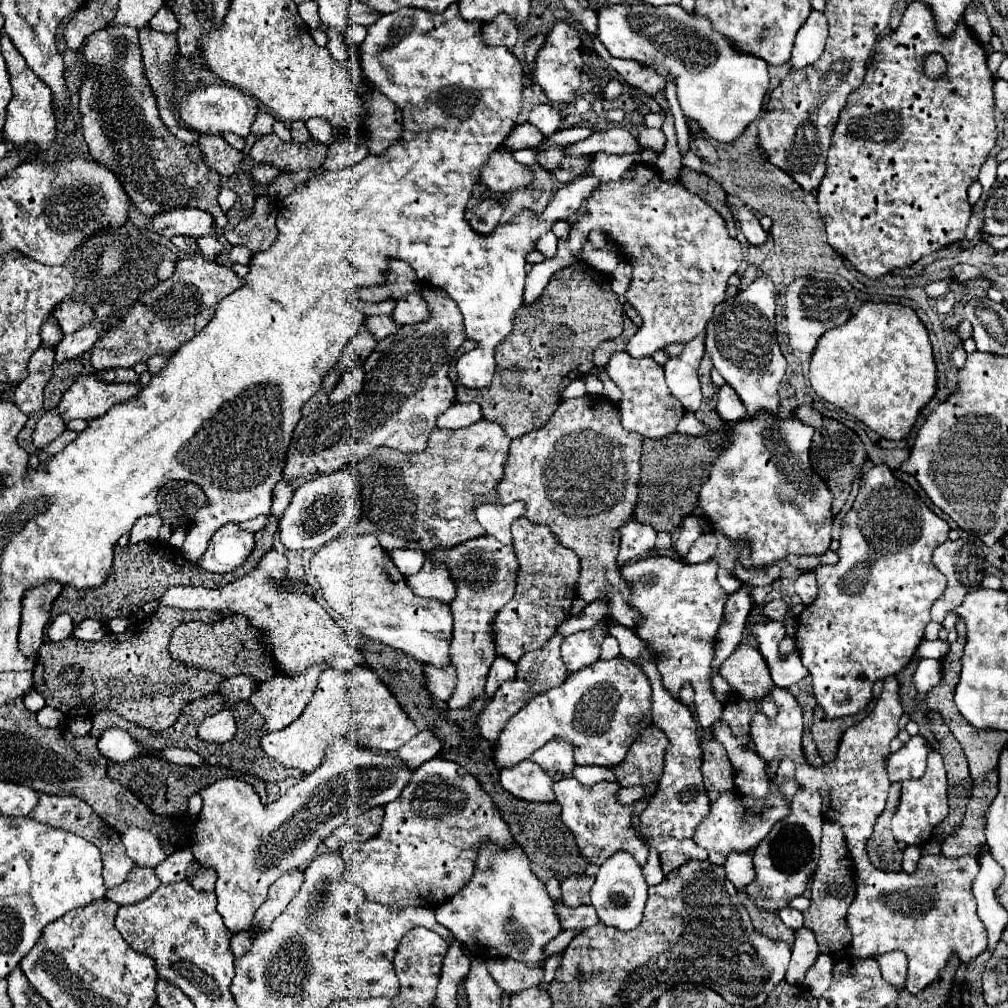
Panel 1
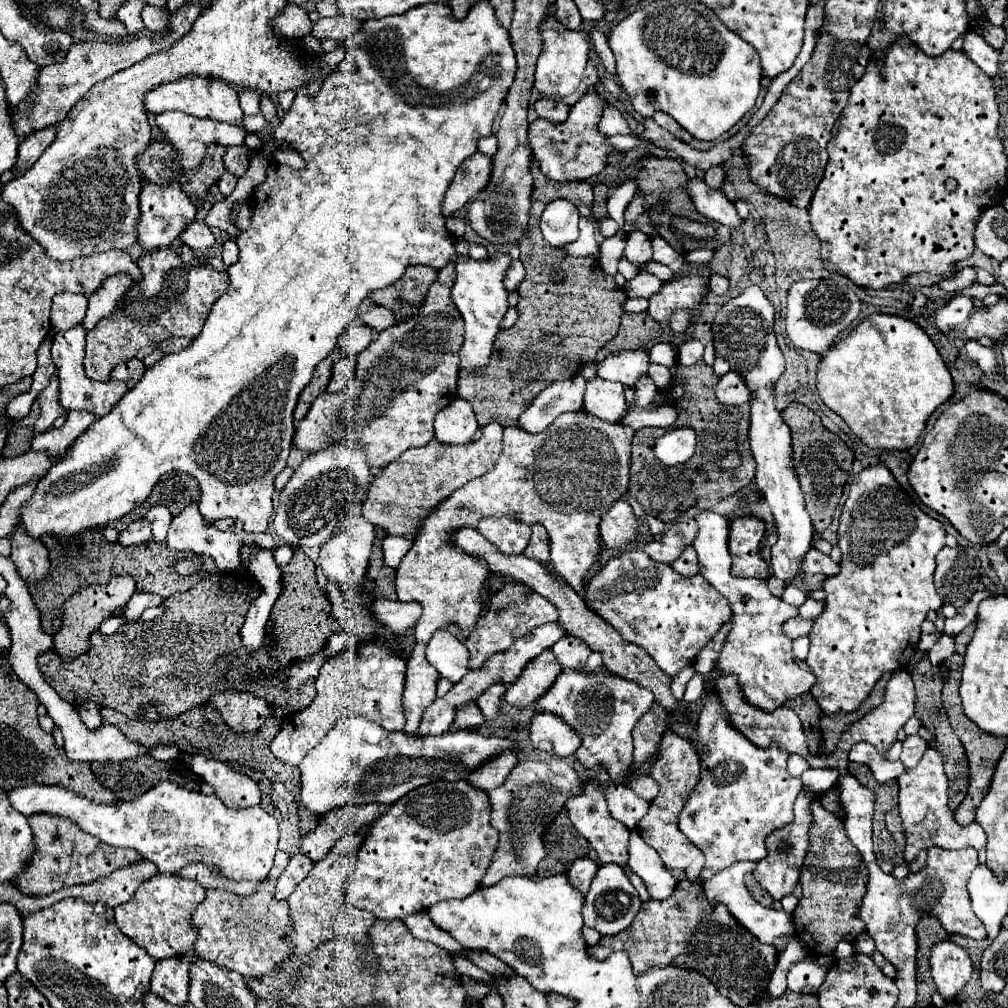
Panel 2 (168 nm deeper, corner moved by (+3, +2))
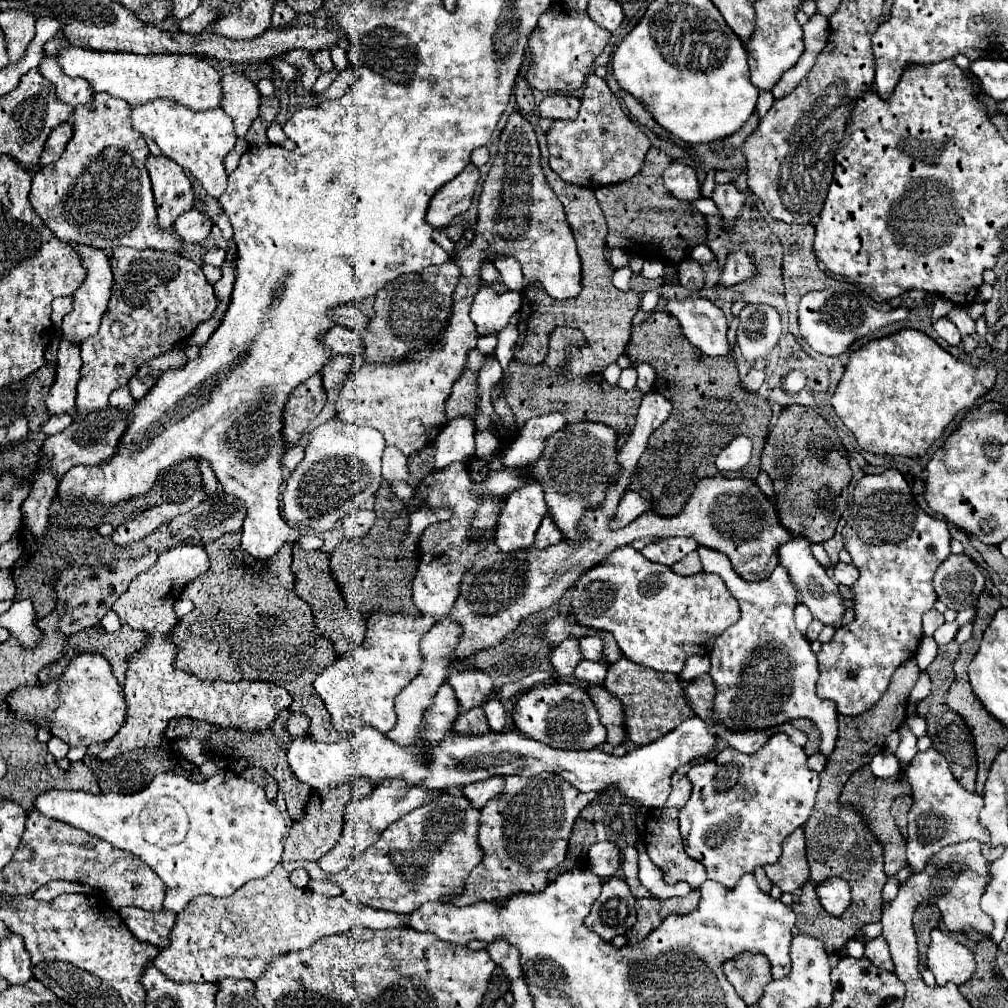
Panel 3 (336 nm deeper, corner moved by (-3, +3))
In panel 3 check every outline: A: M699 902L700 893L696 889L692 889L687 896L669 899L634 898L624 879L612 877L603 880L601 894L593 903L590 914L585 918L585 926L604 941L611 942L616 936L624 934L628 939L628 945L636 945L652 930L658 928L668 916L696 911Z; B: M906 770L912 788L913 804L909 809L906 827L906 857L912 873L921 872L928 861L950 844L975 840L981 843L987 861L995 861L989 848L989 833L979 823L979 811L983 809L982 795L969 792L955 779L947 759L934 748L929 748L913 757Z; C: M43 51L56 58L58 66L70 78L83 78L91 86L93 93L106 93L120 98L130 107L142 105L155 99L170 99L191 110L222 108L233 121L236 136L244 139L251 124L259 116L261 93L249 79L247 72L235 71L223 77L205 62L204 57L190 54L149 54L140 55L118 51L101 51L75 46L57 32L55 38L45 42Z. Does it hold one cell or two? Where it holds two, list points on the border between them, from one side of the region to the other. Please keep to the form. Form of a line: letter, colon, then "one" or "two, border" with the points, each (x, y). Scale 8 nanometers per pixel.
A: two, border (636, 898), (634, 901), (636, 918), (626, 934)
B: one
C: two, border (221, 77), (219, 79), (221, 87), (220, 106)

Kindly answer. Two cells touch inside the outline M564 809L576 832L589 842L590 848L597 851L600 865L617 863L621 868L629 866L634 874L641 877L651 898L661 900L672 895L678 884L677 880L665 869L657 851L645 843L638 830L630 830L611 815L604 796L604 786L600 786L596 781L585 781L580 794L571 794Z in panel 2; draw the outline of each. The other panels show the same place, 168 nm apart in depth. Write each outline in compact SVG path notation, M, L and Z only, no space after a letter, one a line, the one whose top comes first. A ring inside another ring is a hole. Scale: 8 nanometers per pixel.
M585 781L580 794L571 794L565 802L564 809L576 832L589 842L590 848L597 851L600 865L617 863L621 868L628 866L629 851L627 849L629 849L631 830L609 812L604 796L604 786L600 786L596 781Z
M631 830L629 843L629 859L627 865L637 874L646 885L649 896L656 899L670 897L678 882L665 869L663 860L657 851L647 845L638 830Z

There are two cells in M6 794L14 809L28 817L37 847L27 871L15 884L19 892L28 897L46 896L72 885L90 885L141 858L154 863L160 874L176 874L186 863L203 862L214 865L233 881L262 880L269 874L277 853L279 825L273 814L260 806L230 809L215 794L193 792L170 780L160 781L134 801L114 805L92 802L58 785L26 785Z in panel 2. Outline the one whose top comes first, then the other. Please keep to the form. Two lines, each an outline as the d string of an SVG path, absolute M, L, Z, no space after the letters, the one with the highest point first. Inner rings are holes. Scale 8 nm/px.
M170 780L160 781L134 801L114 805L92 802L58 785L26 785L6 794L19 813L27 817L46 813L71 819L101 842L137 851L154 863L160 874L176 874L186 863L203 862L214 865L233 881L262 880L269 874L277 853L279 825L273 814L260 806L230 809L215 794L193 792Z
M35 813L28 817L28 822L37 847L36 854L34 859L31 860L31 864L27 867L25 874L19 880L16 880L15 884L19 892L28 897L46 896L53 893L53 891L59 891L72 885L90 885L95 883L95 881L99 881L99 879L103 879L103 877L107 877L107 875L111 875L116 869L131 865L131 863L135 863L142 858L140 853L130 848L115 848L105 842L101 842L101 839L95 838L95 835L90 835L89 832L81 830L73 820L63 816Z

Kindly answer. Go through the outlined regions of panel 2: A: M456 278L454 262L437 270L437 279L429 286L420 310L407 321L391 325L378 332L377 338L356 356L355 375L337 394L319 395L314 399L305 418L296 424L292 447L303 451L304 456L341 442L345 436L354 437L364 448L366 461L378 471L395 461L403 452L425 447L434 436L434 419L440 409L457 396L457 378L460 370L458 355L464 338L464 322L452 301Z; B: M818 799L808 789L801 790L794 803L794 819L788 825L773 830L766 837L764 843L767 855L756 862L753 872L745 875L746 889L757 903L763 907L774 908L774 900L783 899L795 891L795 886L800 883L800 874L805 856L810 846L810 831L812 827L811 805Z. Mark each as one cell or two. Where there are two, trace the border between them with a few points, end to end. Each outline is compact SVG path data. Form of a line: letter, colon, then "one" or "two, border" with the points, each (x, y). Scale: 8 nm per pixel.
A: one
B: two, border (752, 872), (752, 876), (773, 900)

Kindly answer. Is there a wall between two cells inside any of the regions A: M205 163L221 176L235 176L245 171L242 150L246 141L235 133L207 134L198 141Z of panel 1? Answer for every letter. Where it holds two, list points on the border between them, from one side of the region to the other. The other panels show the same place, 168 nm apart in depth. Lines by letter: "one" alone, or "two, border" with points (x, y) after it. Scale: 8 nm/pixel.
A: two, border (218, 136), (230, 145), (241, 152)

